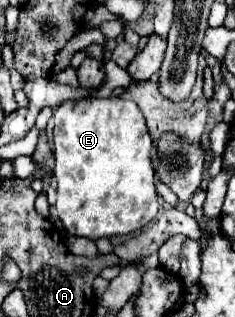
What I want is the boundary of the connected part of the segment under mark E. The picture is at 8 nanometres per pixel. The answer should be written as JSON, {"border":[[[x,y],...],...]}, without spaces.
{"border":[[[85,97],[79,101],[63,101],[53,111],[55,127],[55,179],[57,179],[57,213],[71,235],[97,239],[111,235],[125,235],[147,225],[159,209],[155,191],[155,171],[149,159],[151,137],[147,133],[145,117],[135,101],[121,97]]]}

